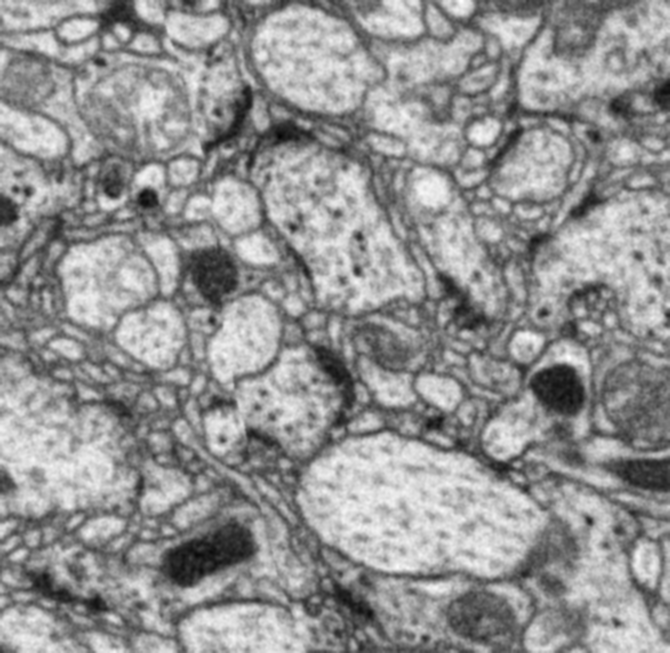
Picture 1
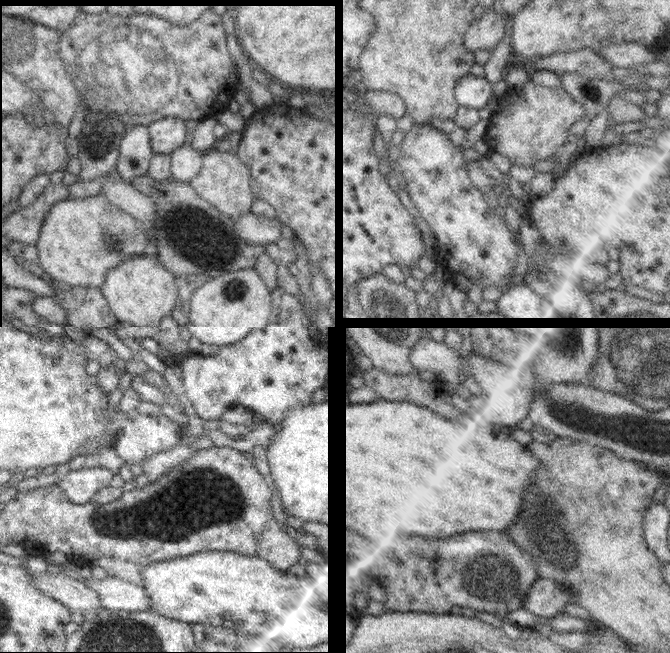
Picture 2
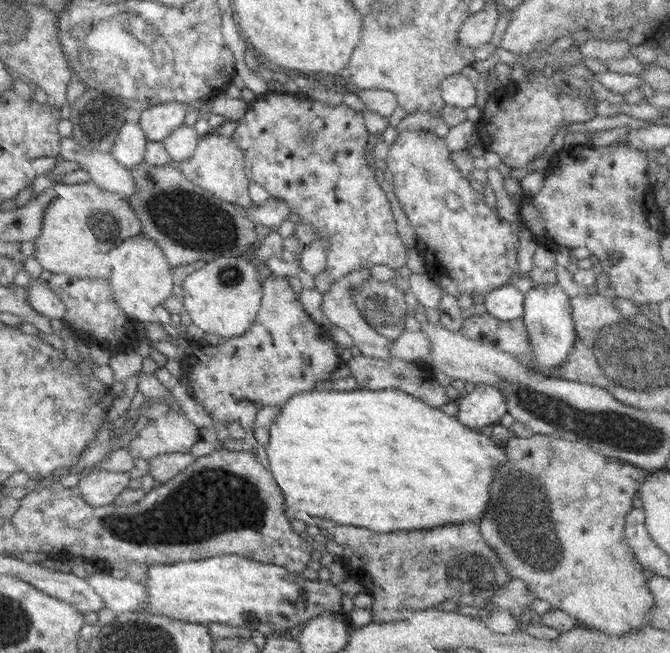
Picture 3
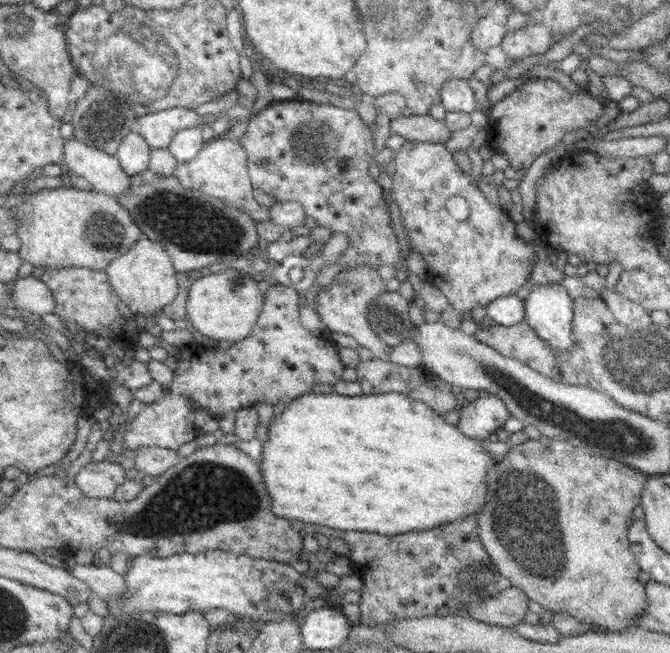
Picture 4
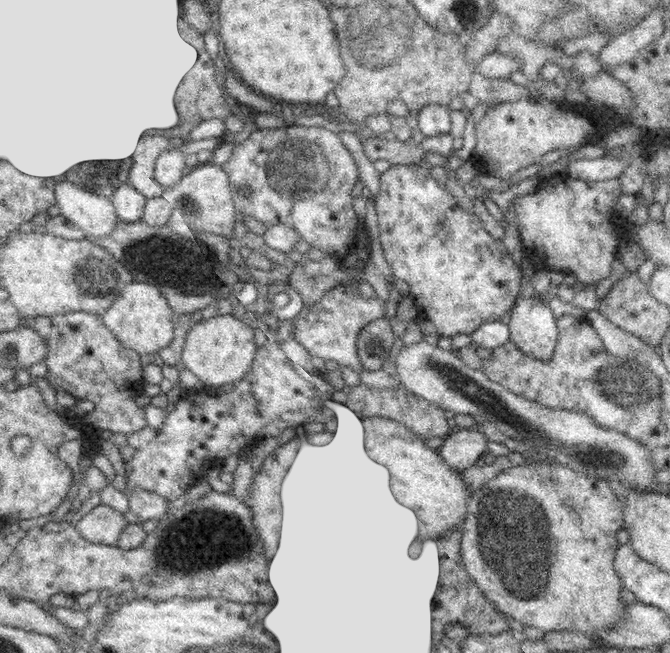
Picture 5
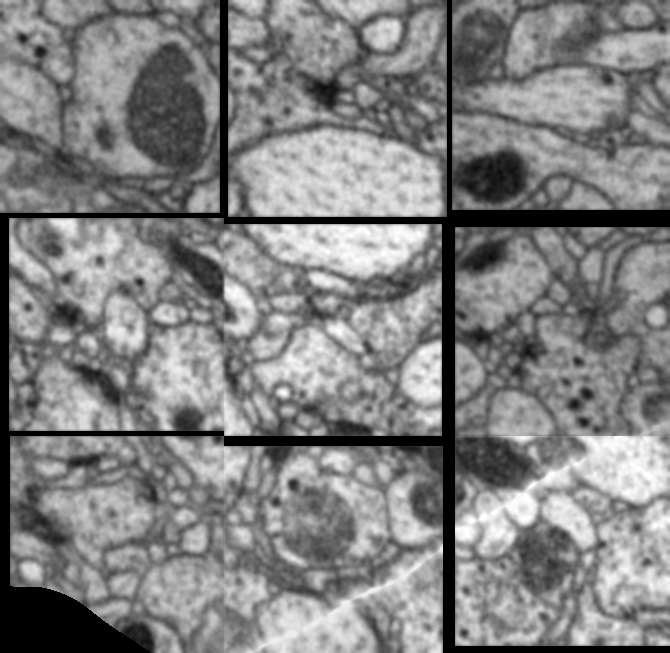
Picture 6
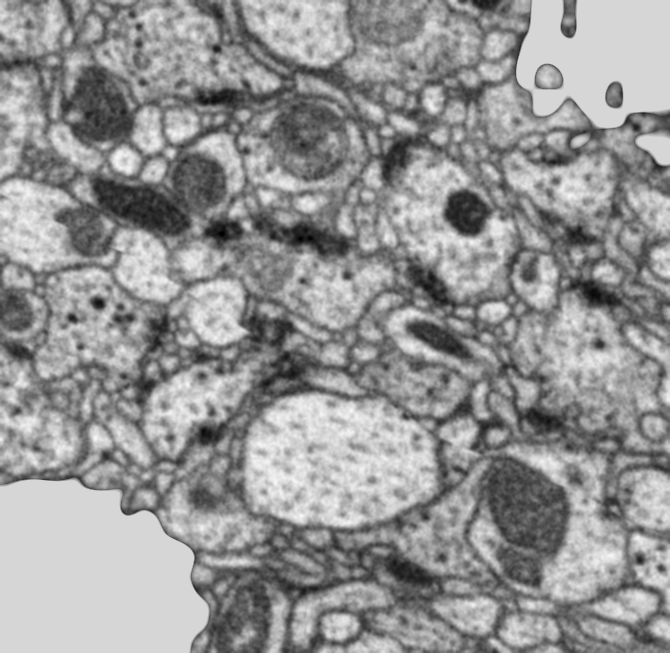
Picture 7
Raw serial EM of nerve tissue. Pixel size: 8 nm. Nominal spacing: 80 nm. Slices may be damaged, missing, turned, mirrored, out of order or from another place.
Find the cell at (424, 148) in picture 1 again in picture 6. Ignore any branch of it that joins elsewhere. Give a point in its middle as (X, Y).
(202, 595)

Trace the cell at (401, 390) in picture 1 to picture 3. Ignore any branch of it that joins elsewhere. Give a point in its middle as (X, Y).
(338, 304)

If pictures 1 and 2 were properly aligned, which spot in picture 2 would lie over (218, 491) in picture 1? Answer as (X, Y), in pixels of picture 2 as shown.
(198, 445)

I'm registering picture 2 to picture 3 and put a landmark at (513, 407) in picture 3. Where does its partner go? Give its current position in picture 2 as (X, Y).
(532, 411)

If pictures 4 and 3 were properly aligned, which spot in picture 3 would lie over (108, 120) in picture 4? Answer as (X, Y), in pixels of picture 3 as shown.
(103, 114)

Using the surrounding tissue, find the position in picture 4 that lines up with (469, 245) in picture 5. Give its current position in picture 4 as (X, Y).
(485, 222)

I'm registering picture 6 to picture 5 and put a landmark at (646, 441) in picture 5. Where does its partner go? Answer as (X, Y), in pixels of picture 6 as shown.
(19, 184)

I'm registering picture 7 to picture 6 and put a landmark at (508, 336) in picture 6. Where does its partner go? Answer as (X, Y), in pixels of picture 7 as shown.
(173, 358)

